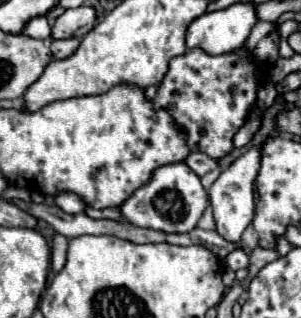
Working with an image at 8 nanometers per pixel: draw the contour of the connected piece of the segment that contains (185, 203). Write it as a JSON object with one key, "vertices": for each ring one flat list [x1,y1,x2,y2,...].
{"vertices":[[171,163,159,167,155,171,155,177,151,177,151,181,143,185,143,189,137,189,119,207,119,211,129,223,137,227,149,227,163,233,187,233,197,227,197,221,201,219,207,203,207,191,203,189,199,177,187,167,187,163]]}

